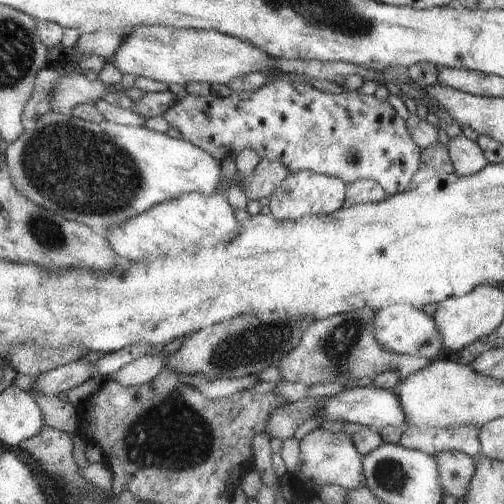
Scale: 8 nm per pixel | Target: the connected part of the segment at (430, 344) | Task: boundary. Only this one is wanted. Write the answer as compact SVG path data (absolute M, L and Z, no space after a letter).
M397 303L377 311L375 322L377 342L387 350L414 357L439 359L444 356L446 348L443 346L443 335L438 329L437 321L432 315L426 314L414 306Z

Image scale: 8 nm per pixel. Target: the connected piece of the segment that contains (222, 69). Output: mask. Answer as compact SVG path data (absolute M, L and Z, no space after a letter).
M141 25L134 28L133 32L128 36L114 57L106 59L119 68L122 74L132 74L135 77L145 77L152 81L169 84L180 84L185 86L188 82L206 82L209 85L213 83L228 85L236 77L242 77L254 72L263 72L265 74L273 73L275 63L278 58L266 53L257 45L252 44L248 40L234 37L219 31L210 29L192 29L192 28L175 28L164 27L161 25Z

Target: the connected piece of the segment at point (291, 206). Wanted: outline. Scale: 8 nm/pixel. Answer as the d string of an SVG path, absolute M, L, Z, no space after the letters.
M300 171L290 174L269 197L271 215L279 220L288 219L290 221L302 219L305 215L327 216L342 208L347 188L344 181L323 173Z

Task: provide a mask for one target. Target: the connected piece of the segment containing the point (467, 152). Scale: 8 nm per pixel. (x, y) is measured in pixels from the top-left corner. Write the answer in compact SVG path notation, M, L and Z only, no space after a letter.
M464 136L449 138L449 156L455 173L461 176L471 176L483 170L489 163L483 156L480 146Z

